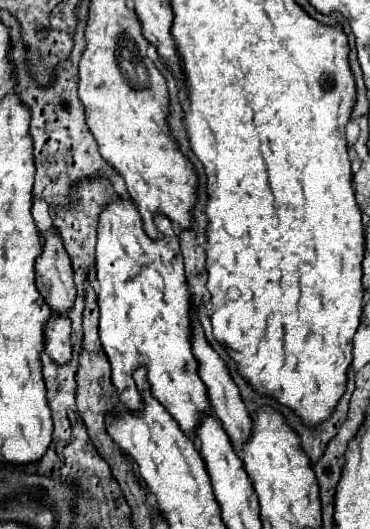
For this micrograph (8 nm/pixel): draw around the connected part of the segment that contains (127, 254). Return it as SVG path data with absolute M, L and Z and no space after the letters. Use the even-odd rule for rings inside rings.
M121 198L101 212L97 242L99 336L111 364L111 382L117 388L121 406L131 412L143 408L133 372L145 368L153 398L167 408L187 436L193 436L201 420L211 414L211 406L191 350L191 294L185 280L179 236L175 236L165 216L155 218L155 224L163 234L159 240L151 240L143 232L135 204Z

